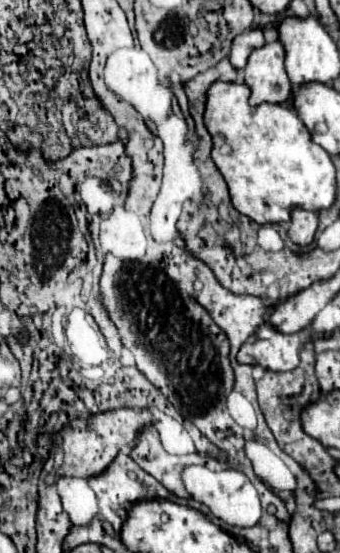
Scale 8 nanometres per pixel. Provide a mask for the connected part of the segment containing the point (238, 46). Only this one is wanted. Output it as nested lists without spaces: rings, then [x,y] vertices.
[[[248,29],[248,31],[244,31],[242,35],[238,35],[238,37],[232,41],[230,63],[232,63],[236,69],[244,69],[250,53],[252,53],[254,49],[262,47],[264,43],[266,43],[266,41],[264,41],[264,35],[262,35],[260,29]]]

